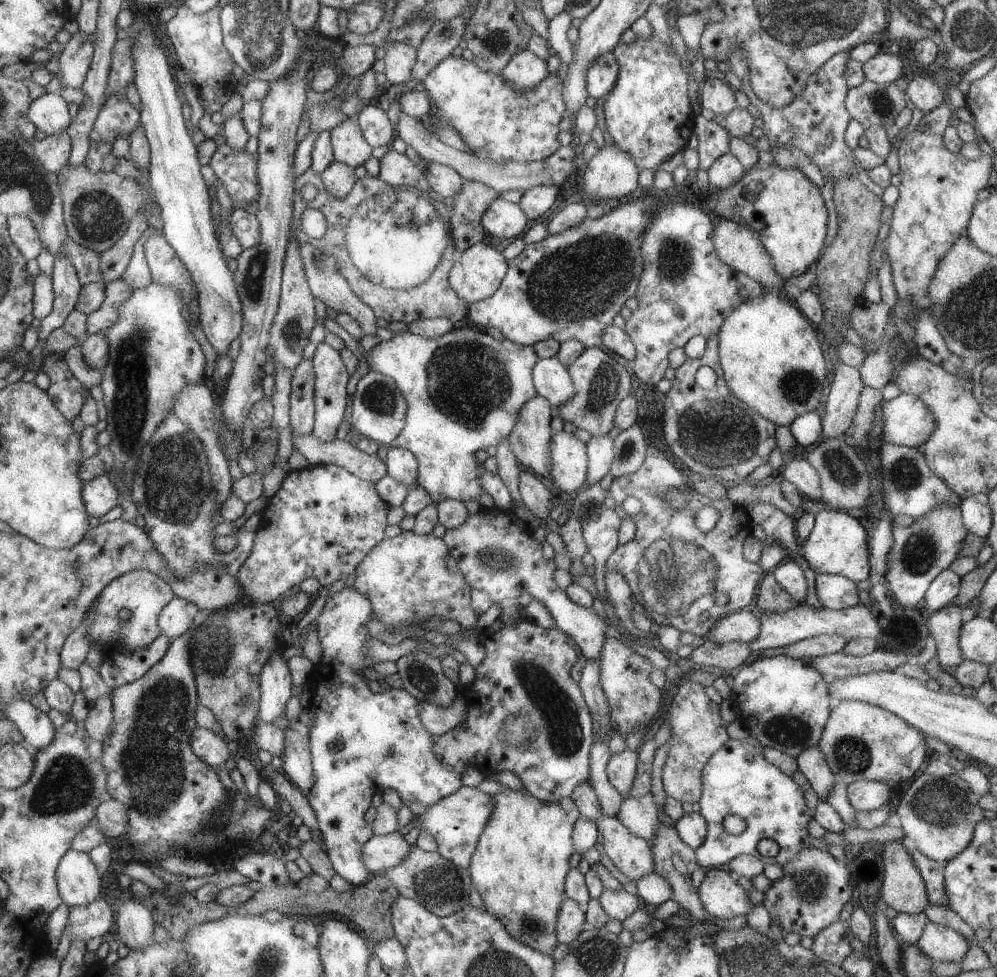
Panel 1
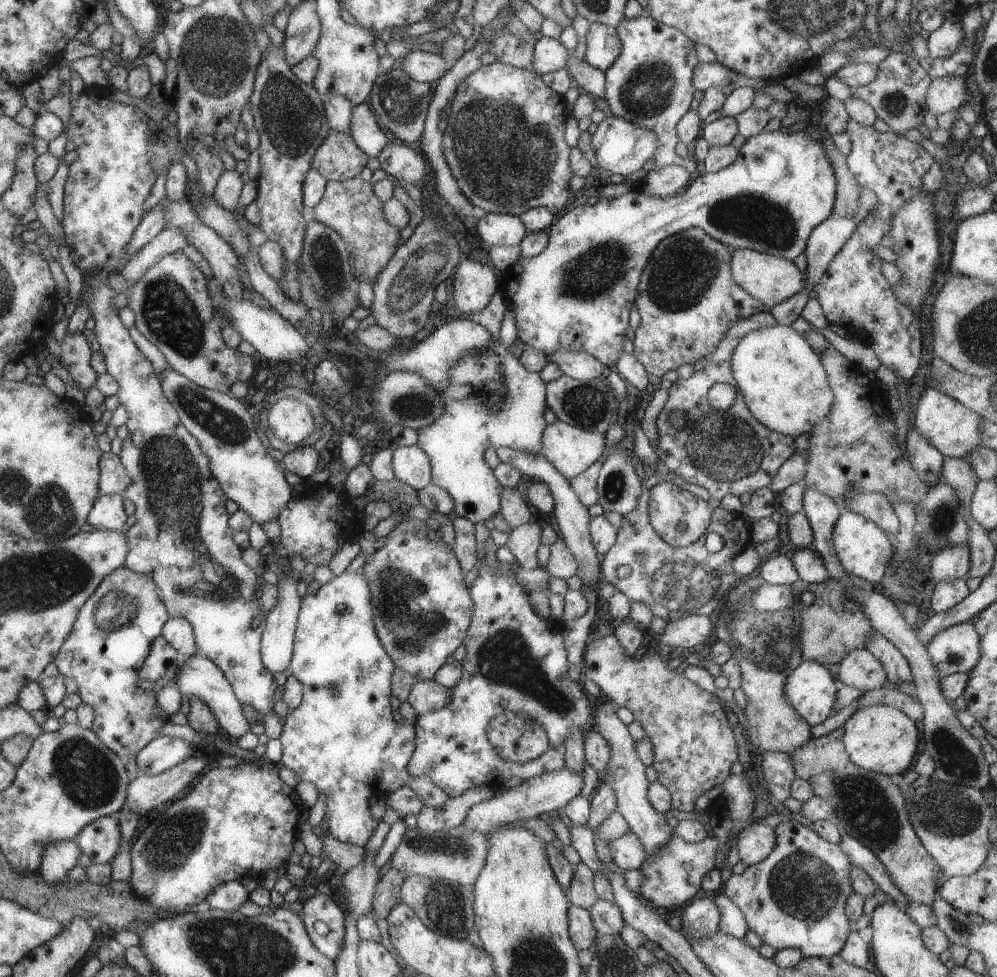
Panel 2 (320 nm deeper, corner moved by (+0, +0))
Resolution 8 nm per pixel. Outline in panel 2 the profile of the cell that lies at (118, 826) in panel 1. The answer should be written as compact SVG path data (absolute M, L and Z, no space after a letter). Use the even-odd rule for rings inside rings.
M189 756L172 768L154 776L139 775L127 786L127 796L123 808L129 808L145 816L149 810L155 809L183 790L203 770L207 756Z

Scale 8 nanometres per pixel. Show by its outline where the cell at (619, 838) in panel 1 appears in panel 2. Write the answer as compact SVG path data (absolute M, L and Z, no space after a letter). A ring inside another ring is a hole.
M630 829L620 838L615 838L607 843L607 847L618 870L639 869L645 862L645 850L643 850L639 838Z

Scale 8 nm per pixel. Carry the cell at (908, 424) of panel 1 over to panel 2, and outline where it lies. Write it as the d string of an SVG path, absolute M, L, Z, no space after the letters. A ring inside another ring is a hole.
M933 387L924 388L917 397L913 414L913 430L919 432L942 457L964 459L979 445L981 422L979 416L964 408L959 402L941 394Z

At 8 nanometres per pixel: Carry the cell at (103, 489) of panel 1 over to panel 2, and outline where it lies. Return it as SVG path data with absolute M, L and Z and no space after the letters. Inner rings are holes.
M119 494L100 495L94 502L87 516L87 522L95 530L115 530L121 532L125 528L125 521L128 515L125 514L123 498Z

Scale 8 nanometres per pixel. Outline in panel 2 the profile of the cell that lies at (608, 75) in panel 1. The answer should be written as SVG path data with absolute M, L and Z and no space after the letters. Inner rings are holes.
M589 23L589 30L584 37L586 48L584 61L593 68L605 72L621 52L621 42L616 28L605 24Z

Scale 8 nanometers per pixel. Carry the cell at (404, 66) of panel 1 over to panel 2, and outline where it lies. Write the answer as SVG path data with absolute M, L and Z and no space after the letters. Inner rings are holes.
M409 52L403 56L399 70L403 70L411 80L434 86L435 82L448 72L449 64L441 56L427 52Z

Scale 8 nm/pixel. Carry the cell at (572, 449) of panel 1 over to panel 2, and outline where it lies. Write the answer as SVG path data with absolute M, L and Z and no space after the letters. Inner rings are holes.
M559 420L543 430L541 445L541 455L567 481L605 454L603 435L563 424Z

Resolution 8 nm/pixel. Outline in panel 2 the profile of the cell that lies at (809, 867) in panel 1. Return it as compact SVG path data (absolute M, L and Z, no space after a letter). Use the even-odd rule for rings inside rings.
M784 818L774 830L775 848L761 862L747 865L739 875L731 875L723 886L724 896L743 912L747 929L755 932L761 943L773 950L795 948L804 958L838 955L854 928L844 914L847 896L853 892L849 878L851 864L847 856L838 845L829 844L793 819Z

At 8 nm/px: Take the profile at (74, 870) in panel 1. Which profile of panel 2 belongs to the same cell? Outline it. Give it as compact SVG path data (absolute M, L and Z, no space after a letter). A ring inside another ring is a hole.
M73 840L51 842L43 846L38 874L47 884L63 882L68 878L69 870L77 865L81 850Z

